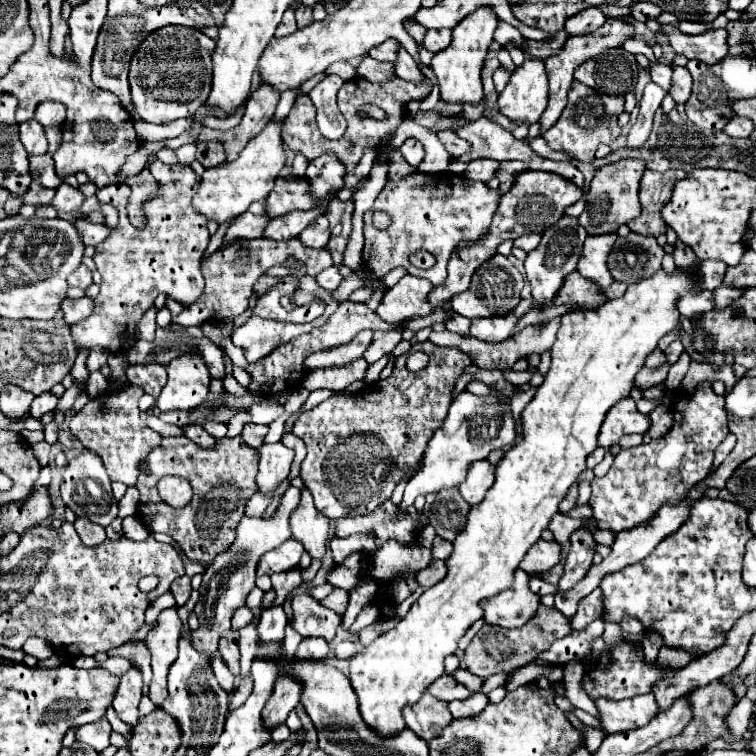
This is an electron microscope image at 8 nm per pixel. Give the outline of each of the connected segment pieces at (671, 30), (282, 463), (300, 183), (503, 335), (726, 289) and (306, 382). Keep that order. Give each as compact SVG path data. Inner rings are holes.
M663 25L661 31L671 41L671 47L687 59L699 59L707 65L715 65L725 59L727 53L727 29L709 29L701 35L683 35L673 25Z
M281 441L261 447L261 461L257 473L257 493L271 495L289 475L293 463L293 451Z
M277 179L273 191L267 197L267 217L275 219L297 209L313 209L315 201L307 193L305 179Z
M521 299L517 305L515 313L509 313L507 317L491 317L491 319L473 319L471 321L471 337L487 341L487 343L497 343L509 337L511 329L517 325L517 321L523 317L525 311L535 307L533 299Z
M721 285L713 293L715 293L715 309L723 309L731 305L735 299L739 299L743 295L743 289L737 289L733 285Z
M355 359L341 367L325 367L325 369L311 369L303 379L303 387L307 391L315 389L347 389L351 383L361 381L365 377L367 361Z

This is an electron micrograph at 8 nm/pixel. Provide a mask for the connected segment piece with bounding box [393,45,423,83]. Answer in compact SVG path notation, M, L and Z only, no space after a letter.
M399 45L399 57L397 57L397 61L395 61L393 65L395 65L397 77L401 77L401 79L405 79L405 81L413 81L413 83L423 81L423 75L421 75L421 71L417 69L417 63L415 63L413 57L403 49L403 45Z

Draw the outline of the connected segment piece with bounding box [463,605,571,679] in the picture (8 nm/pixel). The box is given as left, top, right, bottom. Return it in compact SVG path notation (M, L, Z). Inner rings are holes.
M541 605L537 615L533 619L529 619L521 629L501 629L501 627L493 627L493 625L483 625L483 629L475 635L469 649L465 651L463 661L467 663L467 667L473 675L487 679L495 673L515 671L517 667L527 665L541 651L549 649L553 639L561 639L569 633L571 633L569 621L561 613L557 613L557 609L549 609L549 607Z

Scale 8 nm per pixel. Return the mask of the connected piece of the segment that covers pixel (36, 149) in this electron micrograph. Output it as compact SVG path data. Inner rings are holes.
M37 121L21 123L19 125L19 135L21 135L21 143L23 143L23 147L29 155L45 155L47 153L45 131Z

